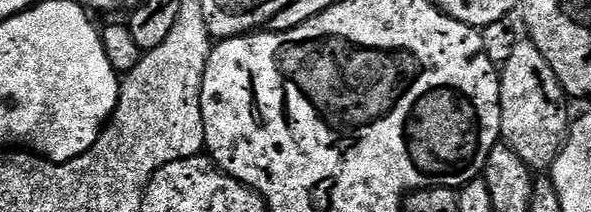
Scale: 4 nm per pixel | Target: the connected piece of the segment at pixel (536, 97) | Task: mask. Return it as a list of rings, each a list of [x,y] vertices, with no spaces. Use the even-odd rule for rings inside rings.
[[[523,39],[516,43],[512,55],[500,66],[501,140],[516,151],[531,171],[550,171],[558,164],[558,156],[570,136],[572,116],[566,93],[556,79],[556,71],[548,67],[548,59],[540,55],[534,42]],[[542,169],[542,170],[538,170]],[[550,169],[550,170],[546,170]]]

